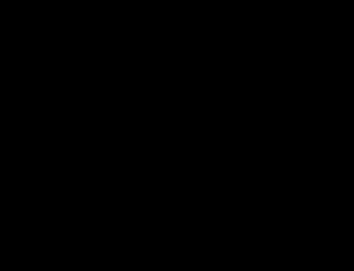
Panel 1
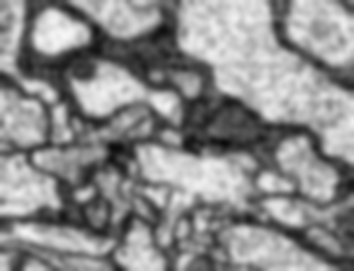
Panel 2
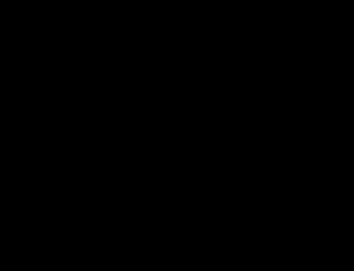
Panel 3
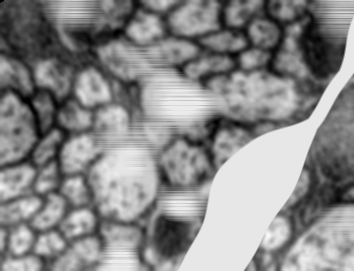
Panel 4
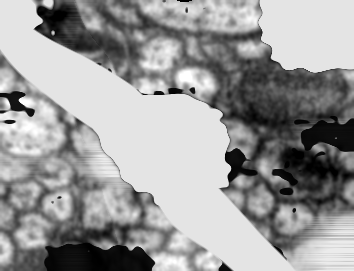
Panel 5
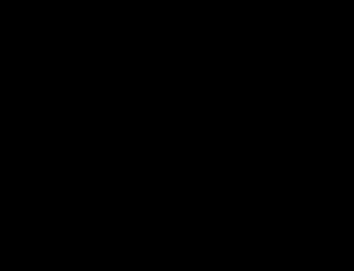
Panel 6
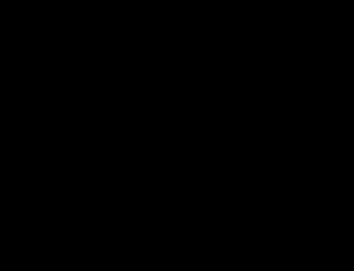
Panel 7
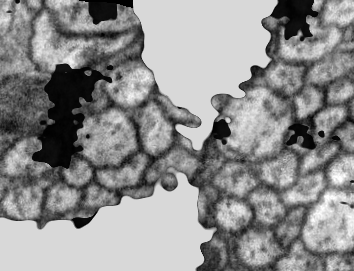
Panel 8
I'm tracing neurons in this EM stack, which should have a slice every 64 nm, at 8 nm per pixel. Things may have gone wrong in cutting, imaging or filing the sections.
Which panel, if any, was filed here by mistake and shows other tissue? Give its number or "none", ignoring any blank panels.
2

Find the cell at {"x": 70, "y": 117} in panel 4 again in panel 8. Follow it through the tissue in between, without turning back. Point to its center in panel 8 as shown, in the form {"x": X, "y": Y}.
{"x": 269, "y": 210}

